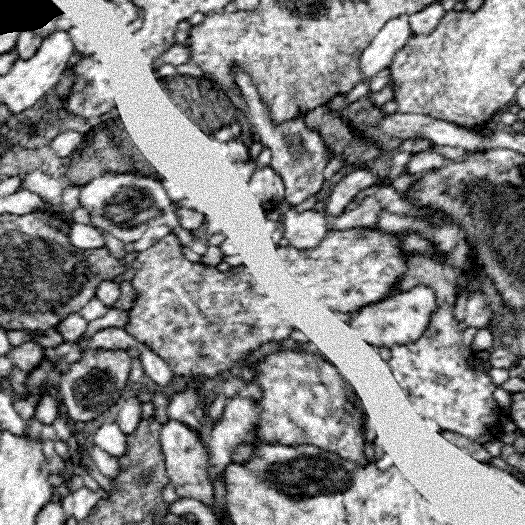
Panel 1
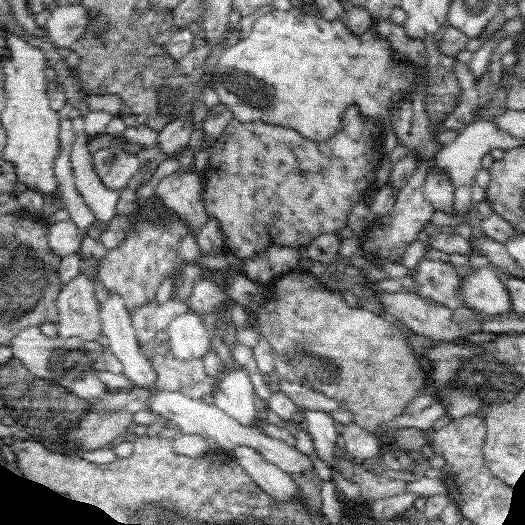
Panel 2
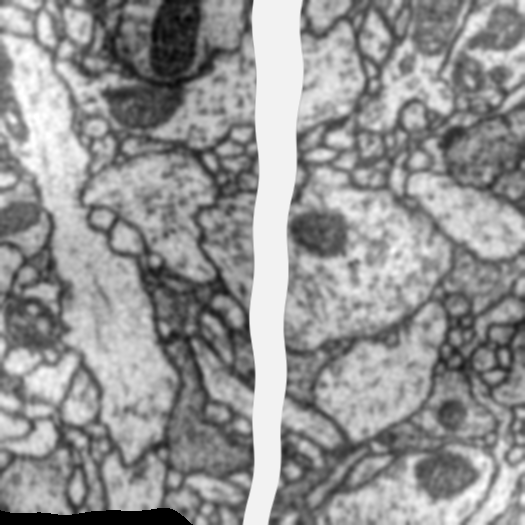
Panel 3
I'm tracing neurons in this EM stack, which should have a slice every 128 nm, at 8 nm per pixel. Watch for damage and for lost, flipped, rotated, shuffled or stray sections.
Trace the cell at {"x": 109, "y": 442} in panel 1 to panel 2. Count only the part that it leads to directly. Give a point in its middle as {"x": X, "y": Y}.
{"x": 96, "y": 122}

